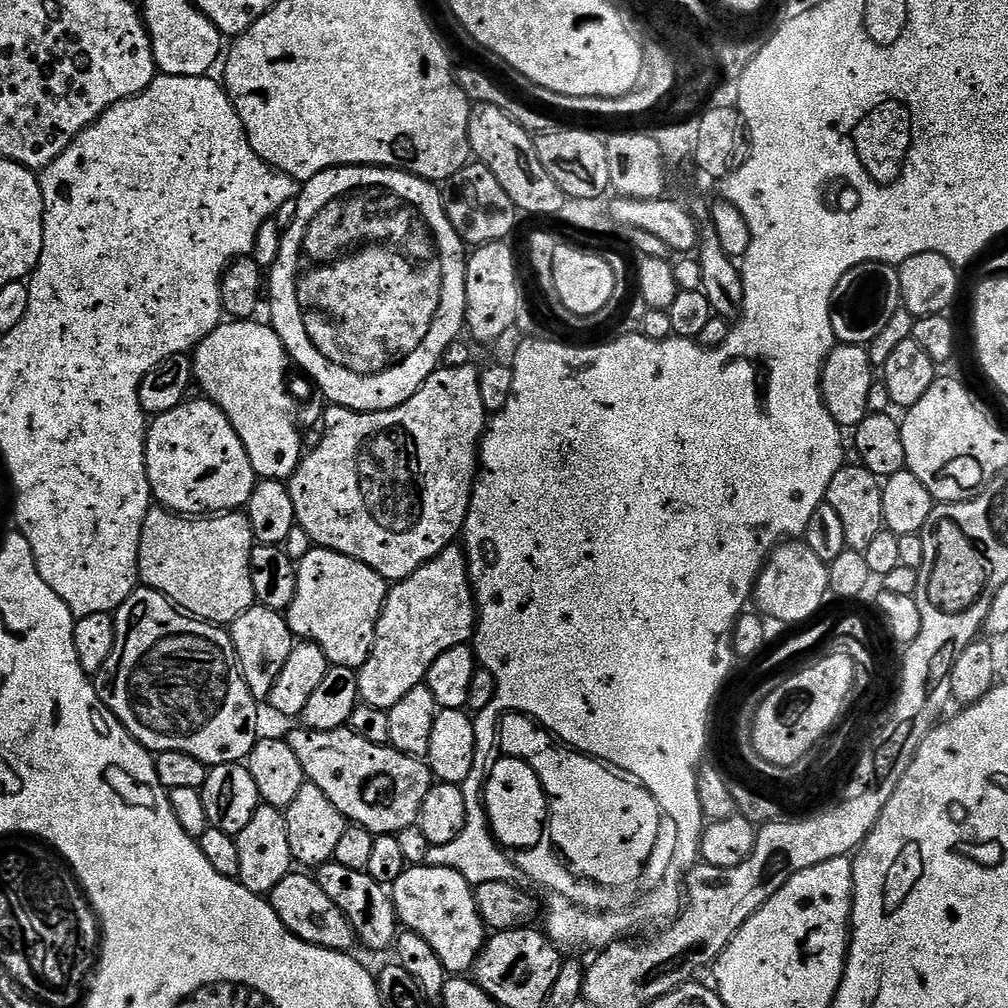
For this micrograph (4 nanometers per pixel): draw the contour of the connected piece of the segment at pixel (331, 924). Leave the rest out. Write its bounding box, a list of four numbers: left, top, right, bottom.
[270,871,354,952]

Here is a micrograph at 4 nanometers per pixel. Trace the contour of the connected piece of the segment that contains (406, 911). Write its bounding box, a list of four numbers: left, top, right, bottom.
[390,866,486,974]

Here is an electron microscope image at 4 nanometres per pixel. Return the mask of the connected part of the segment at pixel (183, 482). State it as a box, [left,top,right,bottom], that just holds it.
[146,398,258,518]

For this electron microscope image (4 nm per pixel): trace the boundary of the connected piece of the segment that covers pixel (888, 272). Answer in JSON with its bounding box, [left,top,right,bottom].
[830,264,902,346]

